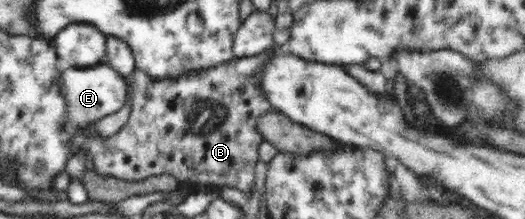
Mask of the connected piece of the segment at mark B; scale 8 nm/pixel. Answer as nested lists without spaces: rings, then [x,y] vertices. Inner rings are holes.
[[[274,47],[270,48],[270,51],[266,50],[252,57],[234,58],[230,61],[220,63],[220,65],[210,66],[209,68],[202,68],[201,70],[189,70],[188,73],[180,75],[175,79],[168,78],[154,78],[144,73],[141,69],[134,69],[134,81],[130,85],[130,97],[132,97],[132,113],[130,113],[130,119],[128,123],[116,133],[112,135],[110,139],[88,139],[87,143],[84,143],[85,148],[90,151],[92,155],[92,162],[94,163],[94,169],[96,174],[100,174],[104,177],[114,177],[125,181],[145,180],[151,175],[168,175],[174,176],[178,182],[194,183],[201,187],[207,185],[219,186],[222,188],[234,188],[238,189],[249,195],[255,189],[254,181],[254,165],[259,161],[259,146],[264,142],[261,138],[261,134],[257,132],[257,118],[260,118],[262,114],[266,114],[269,110],[272,110],[272,104],[268,102],[268,98],[264,97],[264,94],[260,92],[260,71],[264,69],[264,65],[270,61],[270,55],[274,53]]]

